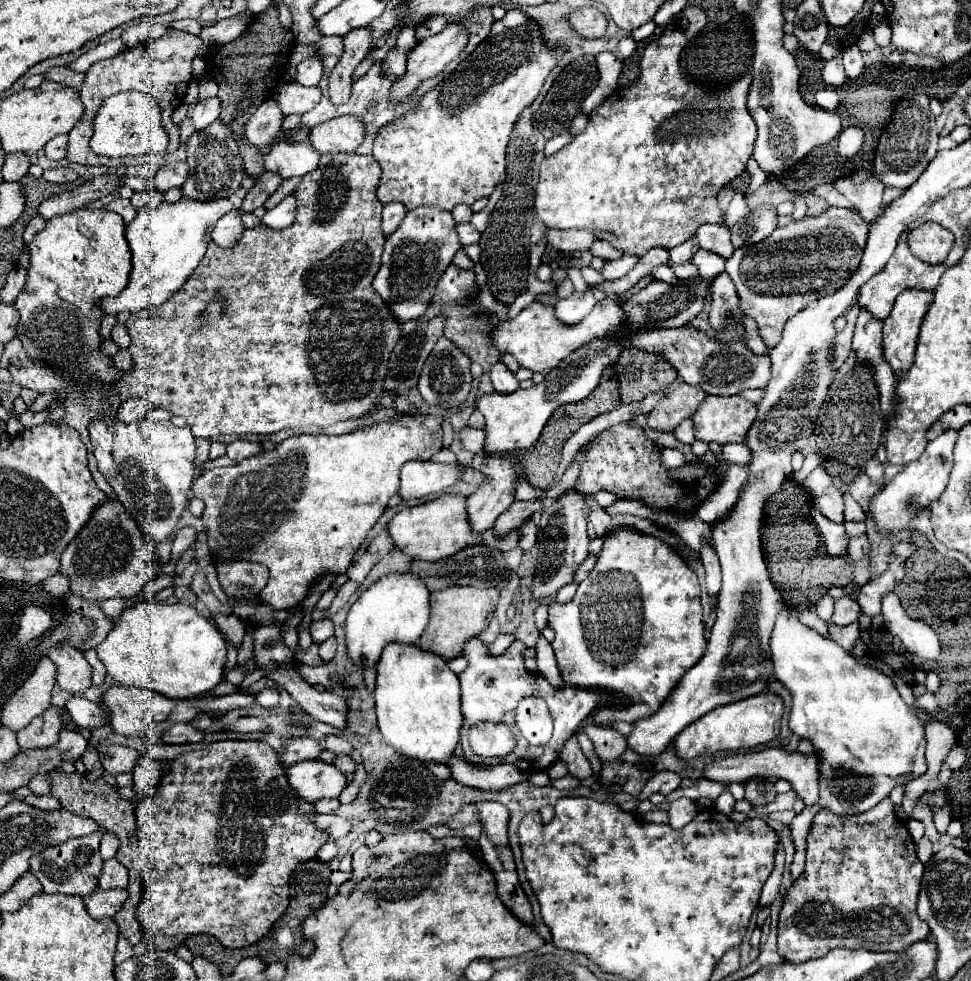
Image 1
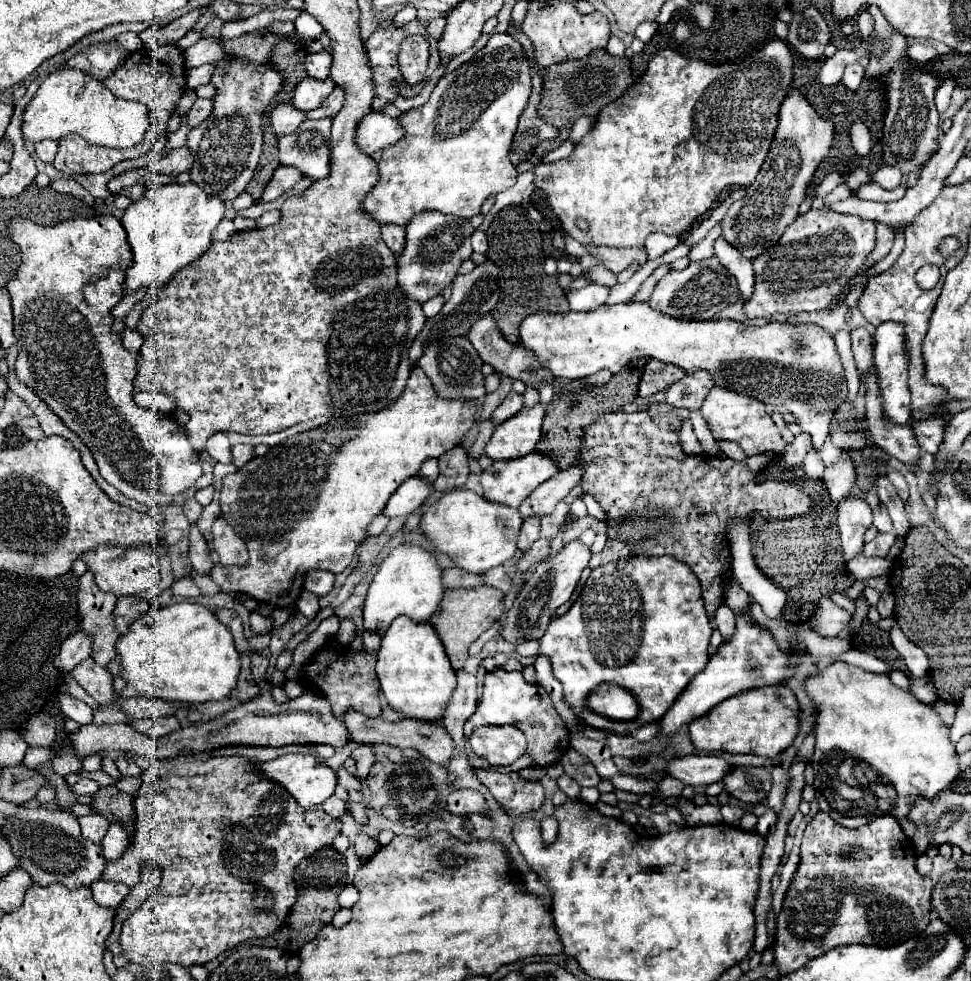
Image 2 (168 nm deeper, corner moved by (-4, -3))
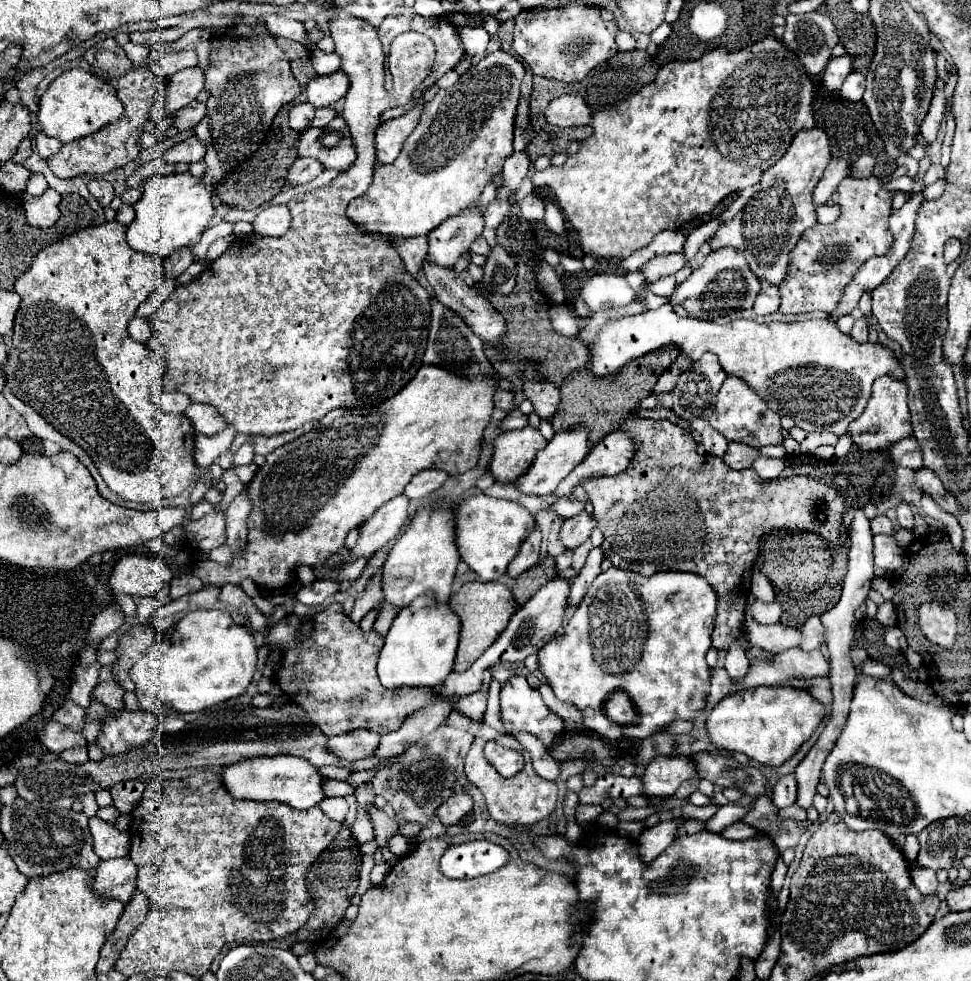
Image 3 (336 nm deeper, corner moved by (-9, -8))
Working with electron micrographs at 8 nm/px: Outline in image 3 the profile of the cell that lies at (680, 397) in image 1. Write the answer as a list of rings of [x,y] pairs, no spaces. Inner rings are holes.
[[[703,355],[699,363],[693,363],[691,369],[679,377],[677,387],[673,389],[673,411],[687,421],[697,417],[709,419],[715,405],[715,395],[725,379],[727,373],[719,367],[715,355]]]

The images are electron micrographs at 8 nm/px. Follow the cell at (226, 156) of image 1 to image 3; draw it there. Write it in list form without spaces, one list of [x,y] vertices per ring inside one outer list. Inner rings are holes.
[[[241,17],[231,31],[219,37],[217,43],[211,43],[211,59],[209,67],[205,69],[205,89],[209,91],[207,99],[207,115],[201,119],[201,123],[195,127],[195,137],[205,145],[207,153],[203,157],[205,173],[201,177],[201,183],[207,187],[207,191],[215,197],[215,191],[219,189],[221,181],[239,165],[243,165],[263,143],[273,117],[277,111],[299,97],[301,87],[295,79],[295,75],[289,69],[289,61],[285,53],[277,47],[275,39],[265,29],[265,19],[257,17]]]

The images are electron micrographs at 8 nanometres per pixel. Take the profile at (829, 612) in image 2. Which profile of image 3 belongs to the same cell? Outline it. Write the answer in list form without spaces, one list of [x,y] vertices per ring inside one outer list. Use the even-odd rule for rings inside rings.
[[[811,615],[805,625],[803,625],[803,641],[801,641],[801,649],[803,651],[815,651],[821,649],[821,645],[827,641],[827,631],[821,623],[819,615]]]

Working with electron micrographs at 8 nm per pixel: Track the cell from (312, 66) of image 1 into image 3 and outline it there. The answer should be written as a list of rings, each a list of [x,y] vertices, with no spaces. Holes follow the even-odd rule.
[[[313,49],[311,63],[317,75],[331,75],[339,71],[339,57],[335,53],[323,53],[321,49]]]

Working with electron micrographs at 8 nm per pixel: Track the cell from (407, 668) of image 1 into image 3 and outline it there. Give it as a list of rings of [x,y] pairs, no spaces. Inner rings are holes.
[[[415,599],[407,611],[401,611],[387,637],[379,655],[377,675],[387,689],[397,687],[439,687],[453,671],[455,651],[459,641],[459,619],[449,609],[449,603],[439,607],[431,599]]]

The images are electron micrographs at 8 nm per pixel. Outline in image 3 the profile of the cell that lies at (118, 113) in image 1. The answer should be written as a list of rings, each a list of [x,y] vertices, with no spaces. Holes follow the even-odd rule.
[[[69,69],[59,75],[41,95],[37,125],[47,137],[57,137],[61,143],[71,143],[121,121],[123,115],[123,103],[117,99],[113,85],[107,85],[105,79],[99,79],[85,69]]]

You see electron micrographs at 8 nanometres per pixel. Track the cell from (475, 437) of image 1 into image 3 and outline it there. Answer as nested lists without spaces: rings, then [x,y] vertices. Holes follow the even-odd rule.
[[[421,365],[415,379],[411,379],[411,383],[399,391],[399,395],[393,395],[391,399],[383,401],[379,407],[355,407],[355,409],[333,409],[329,411],[317,425],[315,429],[311,429],[309,433],[301,435],[299,439],[275,449],[273,453],[267,455],[267,461],[265,465],[261,465],[253,477],[253,481],[247,485],[247,497],[249,501],[253,503],[253,509],[249,513],[249,541],[247,541],[247,547],[241,555],[237,555],[233,559],[233,563],[229,567],[225,565],[213,565],[213,563],[197,563],[193,573],[207,581],[207,583],[213,583],[213,585],[227,585],[227,583],[233,583],[233,585],[241,585],[243,579],[253,579],[255,585],[261,589],[261,591],[267,591],[267,593],[285,593],[285,591],[291,591],[287,589],[287,573],[295,573],[295,567],[297,565],[309,565],[309,567],[319,567],[319,565],[325,565],[333,555],[337,555],[341,549],[345,549],[345,537],[351,529],[357,529],[361,527],[361,523],[365,523],[383,503],[391,501],[393,497],[401,495],[407,487],[407,483],[413,479],[413,475],[417,475],[419,471],[423,469],[443,469],[447,471],[449,475],[459,475],[459,473],[465,473],[469,469],[473,469],[477,465],[477,459],[479,459],[479,441],[483,437],[483,431],[491,419],[491,409],[493,409],[493,393],[497,389],[497,383],[495,379],[477,379],[477,381],[469,381],[469,379],[455,379],[455,375],[447,375],[447,371],[439,371],[439,367],[429,367],[429,365]]]

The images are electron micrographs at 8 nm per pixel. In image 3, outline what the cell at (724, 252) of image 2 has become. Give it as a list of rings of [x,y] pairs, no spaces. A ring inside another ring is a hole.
[[[759,279],[761,283],[761,291],[759,295],[755,297],[755,303],[753,303],[753,311],[757,315],[769,315],[769,313],[775,313],[777,307],[779,307],[779,291],[775,285]]]

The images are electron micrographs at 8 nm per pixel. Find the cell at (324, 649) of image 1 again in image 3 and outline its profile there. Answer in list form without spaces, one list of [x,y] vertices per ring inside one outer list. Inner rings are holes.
[[[377,571],[377,573],[371,577],[371,583],[369,583],[367,591],[355,601],[355,607],[353,607],[351,615],[349,615],[353,623],[359,623],[373,607],[379,605],[379,599],[383,599],[383,595],[379,595],[379,575],[381,575],[381,571]]]

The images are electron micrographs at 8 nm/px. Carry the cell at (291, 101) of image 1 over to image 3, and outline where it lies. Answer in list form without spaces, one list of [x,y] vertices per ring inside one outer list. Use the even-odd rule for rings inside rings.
[[[337,71],[335,75],[315,77],[305,91],[307,91],[307,103],[311,103],[315,109],[329,107],[347,93],[347,77],[343,77],[341,71]]]

